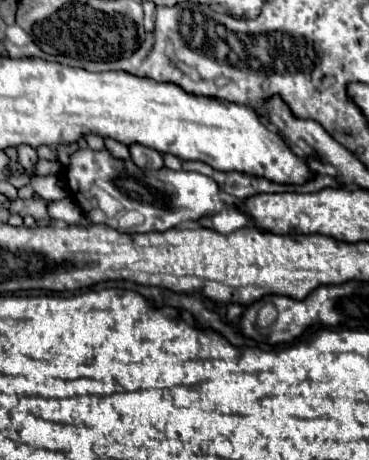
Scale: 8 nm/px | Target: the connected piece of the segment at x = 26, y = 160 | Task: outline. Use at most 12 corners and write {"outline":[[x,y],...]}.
{"outline":[[18,145],[18,161],[32,177],[38,159],[30,145]]}

